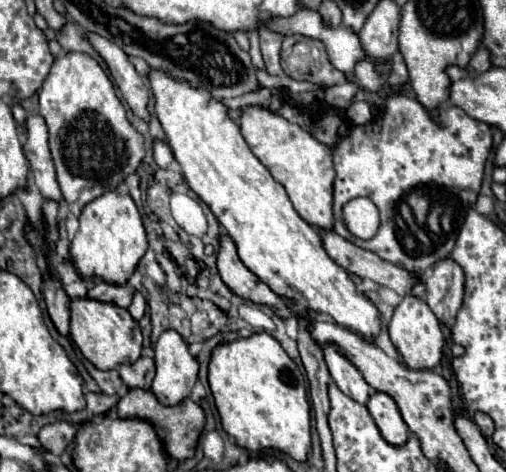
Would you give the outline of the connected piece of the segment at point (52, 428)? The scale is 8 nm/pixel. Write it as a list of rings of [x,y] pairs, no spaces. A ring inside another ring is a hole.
[[[58,420],[54,424],[46,424],[40,432],[38,432],[38,440],[44,446],[44,450],[48,450],[50,454],[60,456],[66,446],[74,440],[76,428],[64,420]]]

